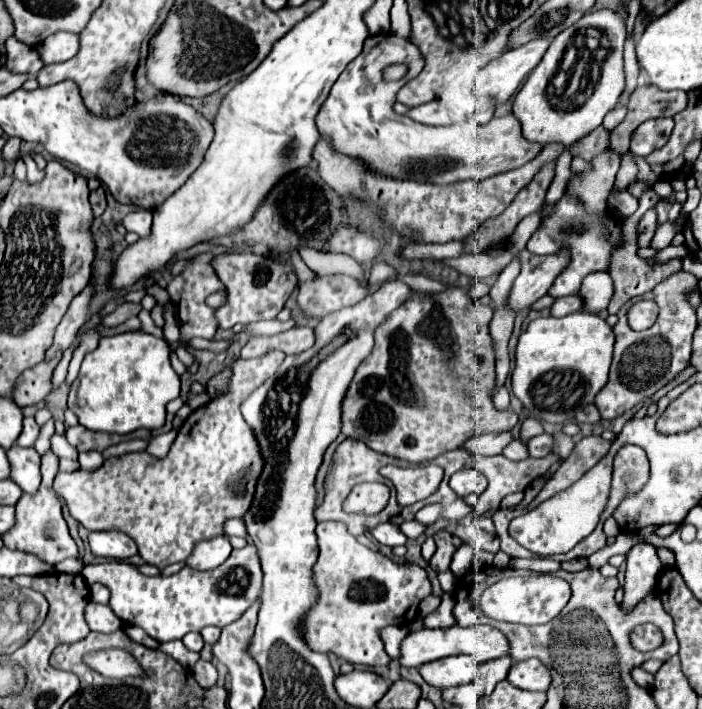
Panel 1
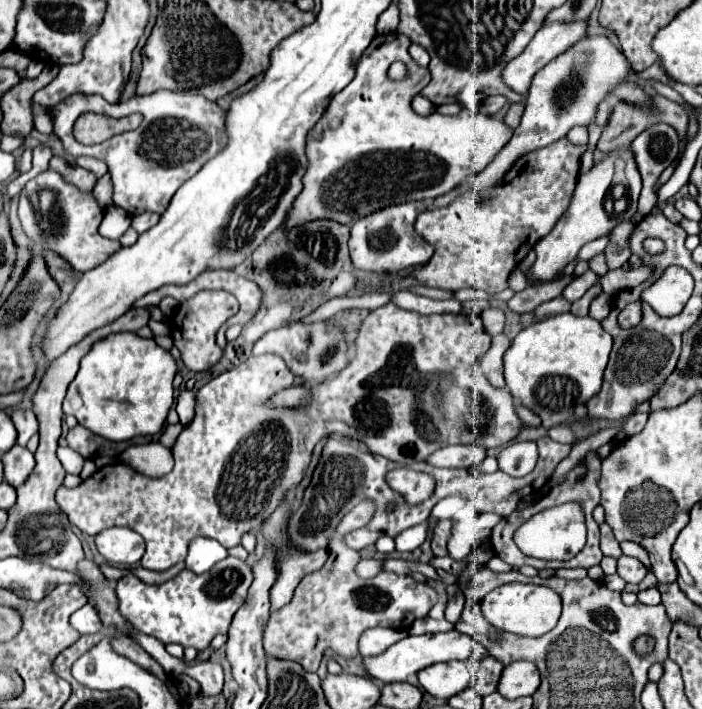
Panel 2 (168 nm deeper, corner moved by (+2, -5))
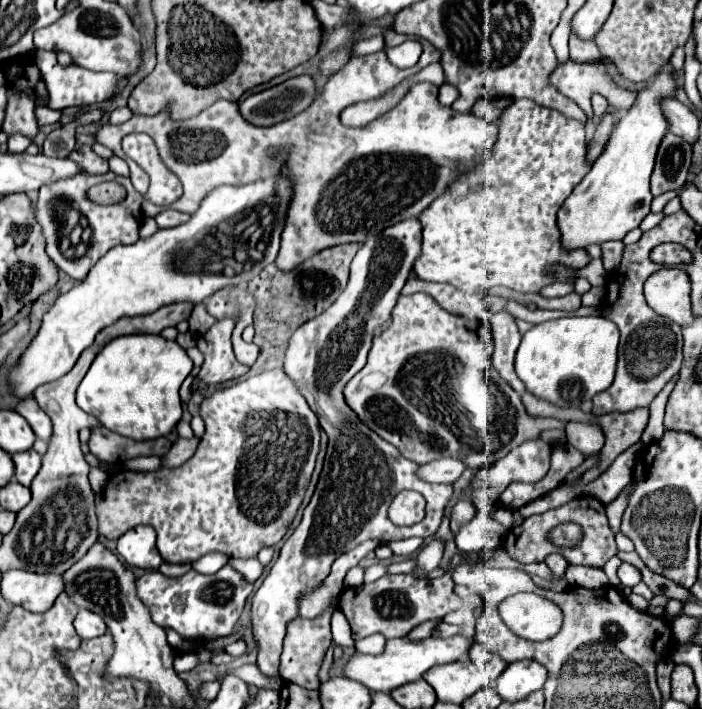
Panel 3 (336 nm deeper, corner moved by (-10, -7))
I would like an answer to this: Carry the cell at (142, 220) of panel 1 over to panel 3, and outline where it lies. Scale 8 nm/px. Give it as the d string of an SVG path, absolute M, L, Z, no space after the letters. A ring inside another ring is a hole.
M164 209L154 219L156 219L158 227L164 229L164 227L176 227L180 223L186 223L190 219L190 213L182 213L182 211L176 211L176 209Z

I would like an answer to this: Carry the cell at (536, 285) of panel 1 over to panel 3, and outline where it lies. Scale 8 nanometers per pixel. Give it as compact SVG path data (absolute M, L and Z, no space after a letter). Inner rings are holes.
M666 63L660 67L656 77L638 91L632 107L614 123L604 151L558 211L558 227L562 231L564 249L570 251L588 247L590 243L600 245L604 241L622 239L650 213L650 175L660 139L664 139L668 133L668 119L664 119L662 101L674 97L676 91L678 83L674 79L674 69L670 63Z

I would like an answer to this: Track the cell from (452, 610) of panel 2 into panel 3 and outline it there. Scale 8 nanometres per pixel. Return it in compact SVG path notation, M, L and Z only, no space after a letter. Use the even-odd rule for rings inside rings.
M454 635L450 639L430 637L426 641L410 641L408 637L390 639L380 655L364 655L364 653L354 651L354 655L344 665L344 677L362 683L364 687L368 687L368 691L390 693L392 689L396 689L400 685L422 679L422 675L434 665L452 663L452 661L462 659L468 653L468 649L470 649L470 641L462 635Z

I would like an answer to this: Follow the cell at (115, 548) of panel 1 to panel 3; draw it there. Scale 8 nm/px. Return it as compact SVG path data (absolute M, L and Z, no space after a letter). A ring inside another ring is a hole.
M138 525L118 539L118 553L138 569L158 569L162 557L156 549L156 533L148 525Z

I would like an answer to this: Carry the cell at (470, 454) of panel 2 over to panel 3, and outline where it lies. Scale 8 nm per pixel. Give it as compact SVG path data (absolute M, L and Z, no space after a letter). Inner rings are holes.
M436 459L420 465L416 475L420 475L426 483L454 483L464 469L464 463L458 459Z

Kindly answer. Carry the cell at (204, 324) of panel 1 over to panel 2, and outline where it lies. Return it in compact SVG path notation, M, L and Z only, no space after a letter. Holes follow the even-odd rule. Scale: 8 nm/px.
M200 291L178 305L178 313L172 319L174 321L172 325L176 329L170 329L170 335L174 339L174 345L180 349L182 361L188 369L204 371L210 369L220 359L222 349L216 345L216 331L236 311L238 311L238 301L226 291Z

